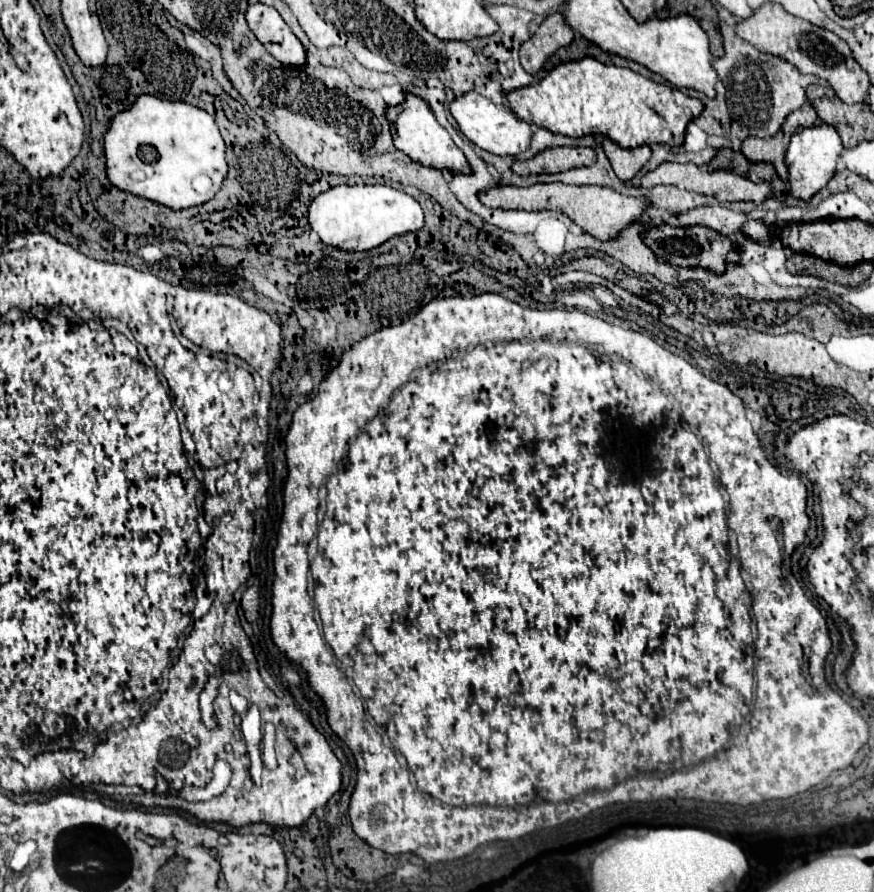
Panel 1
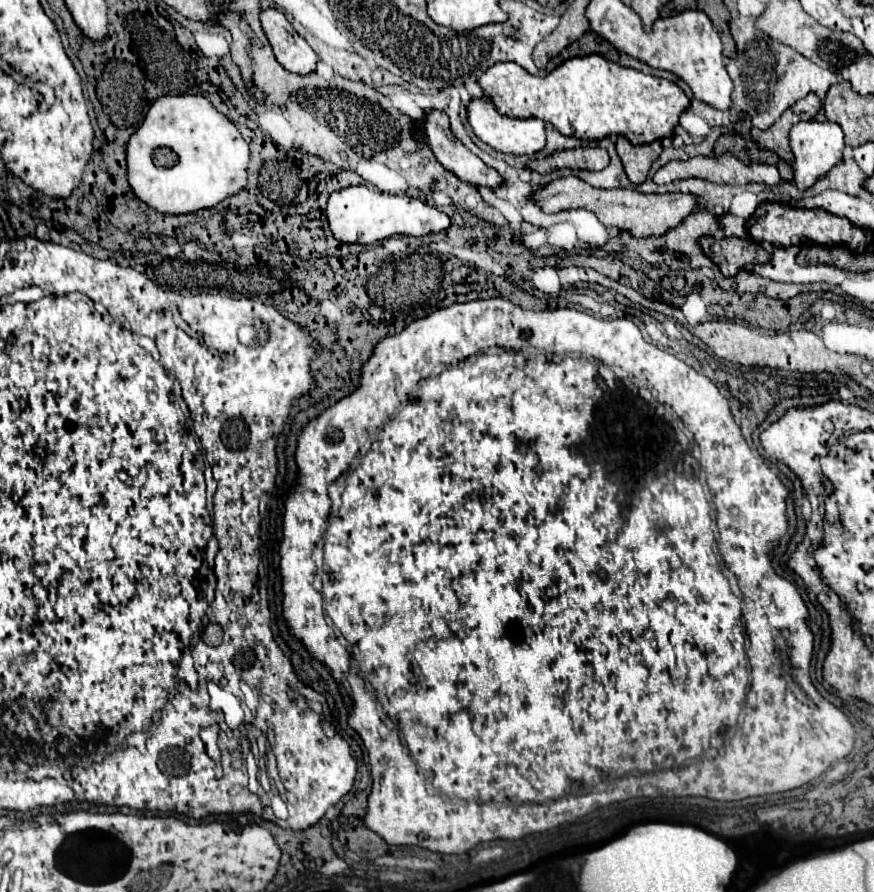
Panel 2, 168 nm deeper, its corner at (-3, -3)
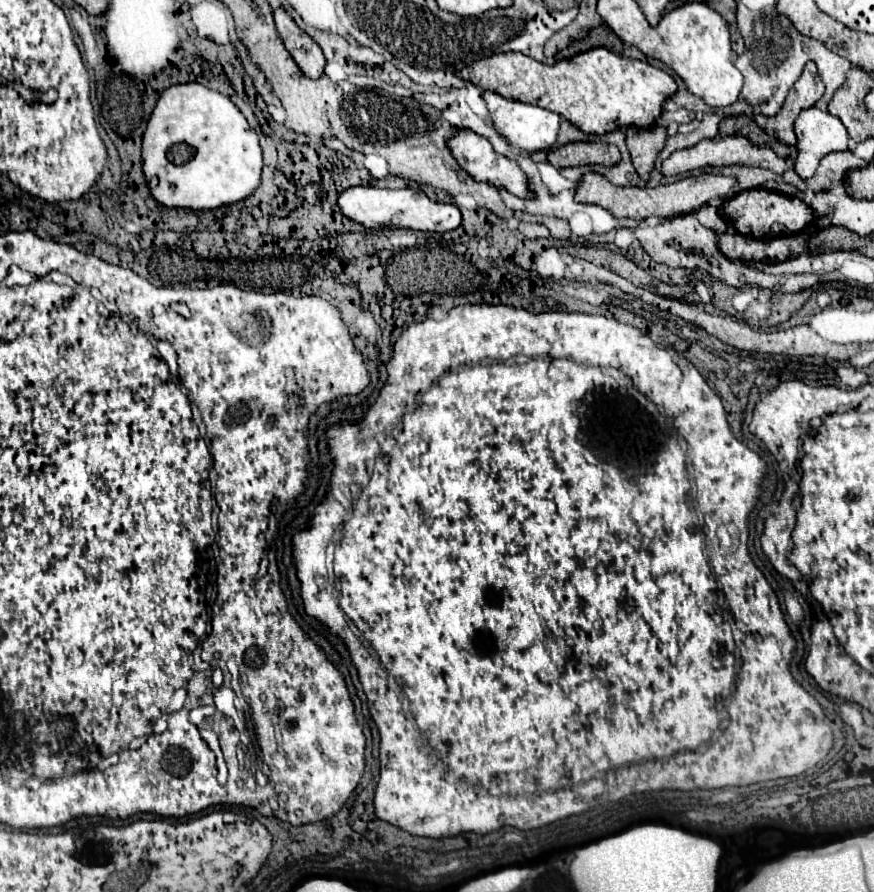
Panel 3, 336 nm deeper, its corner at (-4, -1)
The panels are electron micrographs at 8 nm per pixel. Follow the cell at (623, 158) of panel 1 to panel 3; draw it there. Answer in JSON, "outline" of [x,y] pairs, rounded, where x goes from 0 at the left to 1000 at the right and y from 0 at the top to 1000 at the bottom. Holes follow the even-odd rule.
{"outline":[[[747,139],[747,143],[722,141],[717,146],[717,166],[722,170],[724,186],[736,202],[743,202],[749,177],[761,164],[761,157],[763,157],[763,146],[754,139]]]}

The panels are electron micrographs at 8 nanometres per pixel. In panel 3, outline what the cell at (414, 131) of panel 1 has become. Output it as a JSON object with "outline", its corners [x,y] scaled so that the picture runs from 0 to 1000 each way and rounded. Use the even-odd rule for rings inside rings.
{"outline":[[[525,146],[516,157],[514,157],[514,166],[518,170],[518,175],[523,177],[523,182],[546,202],[546,204],[559,204],[569,211],[578,211],[580,215],[594,220],[594,222],[608,222],[610,215],[605,213],[605,204],[601,193],[594,188],[594,184],[589,179],[582,179],[580,175],[573,175],[564,168],[564,164],[559,161],[559,157],[555,157],[553,152],[546,152],[539,146]]]}

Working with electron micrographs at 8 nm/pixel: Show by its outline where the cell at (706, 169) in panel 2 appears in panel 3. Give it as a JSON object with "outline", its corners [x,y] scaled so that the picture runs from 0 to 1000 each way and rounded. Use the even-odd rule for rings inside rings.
{"outline":[[[818,152],[816,157],[802,157],[800,161],[791,164],[791,166],[781,166],[770,170],[761,182],[759,182],[759,197],[775,197],[795,188],[804,188],[804,186],[832,186],[832,184],[852,184],[852,186],[871,186],[871,188],[880,188],[889,195],[896,195],[900,184],[898,177],[891,177],[882,166],[878,164],[864,164],[857,155],[852,152]]]}

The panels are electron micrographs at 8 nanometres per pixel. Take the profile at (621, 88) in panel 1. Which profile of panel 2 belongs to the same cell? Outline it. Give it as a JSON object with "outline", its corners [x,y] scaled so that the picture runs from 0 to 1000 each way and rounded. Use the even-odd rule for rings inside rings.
{"outline":[[[686,61],[654,65],[622,87],[604,83],[588,70],[570,70],[549,85],[547,94],[572,128],[584,132],[618,132],[641,150],[666,157],[689,157],[709,150],[723,161],[744,161],[769,155],[778,128],[789,119],[787,108],[771,92],[714,76]]]}

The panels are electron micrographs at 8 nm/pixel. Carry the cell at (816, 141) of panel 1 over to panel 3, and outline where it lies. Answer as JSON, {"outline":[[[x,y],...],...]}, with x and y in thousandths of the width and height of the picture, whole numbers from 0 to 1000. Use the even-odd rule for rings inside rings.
{"outline":[[[921,121],[910,135],[910,152],[914,175],[910,179],[910,193],[923,202],[935,191],[935,184],[949,170],[969,168],[971,150],[965,137],[937,121]]]}

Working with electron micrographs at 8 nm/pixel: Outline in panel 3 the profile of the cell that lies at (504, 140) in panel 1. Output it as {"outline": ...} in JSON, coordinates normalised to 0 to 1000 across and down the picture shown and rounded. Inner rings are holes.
{"outline":[[[557,101],[553,105],[557,121],[559,121],[559,132],[564,135],[566,143],[573,148],[573,152],[578,152],[578,157],[596,168],[603,170],[614,170],[614,168],[630,168],[635,157],[637,157],[637,148],[640,148],[640,139],[642,139],[642,130],[624,123],[619,119],[610,119],[610,117],[601,117],[594,112],[582,112],[576,110],[569,103]]]}

